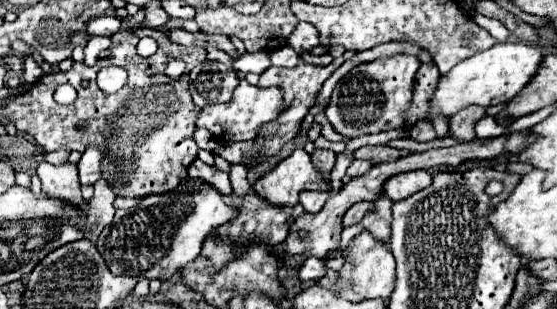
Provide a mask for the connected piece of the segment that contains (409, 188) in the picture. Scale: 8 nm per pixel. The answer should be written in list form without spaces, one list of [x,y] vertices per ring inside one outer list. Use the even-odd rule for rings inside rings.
[[[417,169],[417,171],[399,173],[399,175],[389,177],[385,181],[385,185],[383,185],[383,191],[393,201],[399,201],[399,199],[409,197],[411,193],[417,193],[417,191],[425,189],[429,183],[431,183],[431,173],[429,171],[423,171],[423,169]]]

